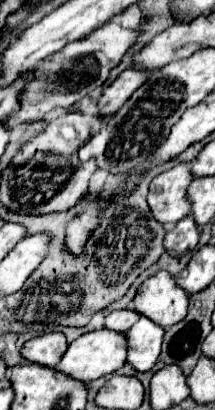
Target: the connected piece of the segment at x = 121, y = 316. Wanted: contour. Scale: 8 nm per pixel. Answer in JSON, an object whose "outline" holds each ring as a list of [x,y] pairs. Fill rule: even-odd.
{"outline":[[[127,308],[115,310],[105,318],[105,328],[117,330],[117,332],[127,332],[139,318],[141,318],[141,314],[133,312],[133,310],[127,310]]]}

